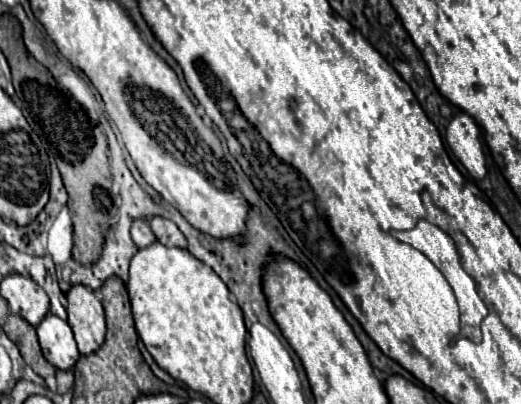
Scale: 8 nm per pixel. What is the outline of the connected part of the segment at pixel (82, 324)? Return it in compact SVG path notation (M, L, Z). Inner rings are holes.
M74 284L66 292L66 312L68 312L68 324L74 332L74 338L78 342L80 354L94 352L104 342L106 324L104 324L104 310L94 290Z

